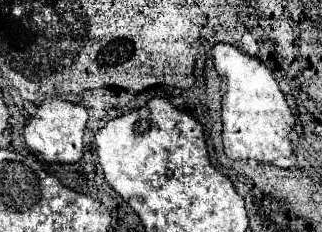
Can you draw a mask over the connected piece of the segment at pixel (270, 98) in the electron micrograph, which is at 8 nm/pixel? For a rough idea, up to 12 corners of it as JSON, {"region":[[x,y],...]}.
{"region":[[213,46],[225,154],[291,156],[295,124],[269,66]]}

